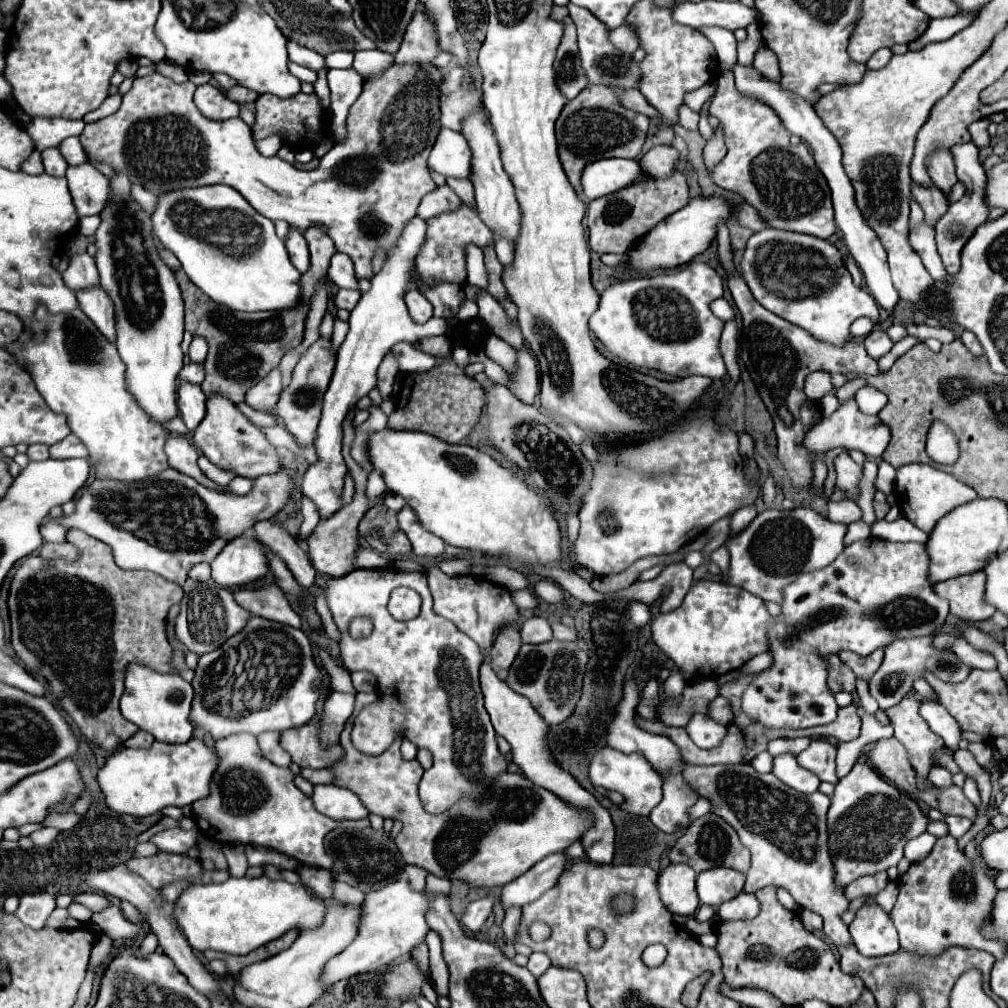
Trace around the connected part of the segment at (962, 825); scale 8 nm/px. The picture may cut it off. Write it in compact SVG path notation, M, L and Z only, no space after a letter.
M945 817L945 823L949 827L949 835L955 839L961 839L971 827L971 821L965 817Z

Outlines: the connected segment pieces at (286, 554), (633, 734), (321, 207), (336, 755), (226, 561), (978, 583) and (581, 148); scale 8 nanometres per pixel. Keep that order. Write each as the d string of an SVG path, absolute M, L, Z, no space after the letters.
M271 521L255 523L253 531L255 531L255 537L261 543L271 547L271 551L277 553L287 563L287 567L293 571L297 583L303 589L309 589L313 585L317 571L311 565L307 553L297 545L293 535L289 535L279 523L275 523L275 531L273 531L273 523Z
M625 681L623 683L623 701L619 703L617 711L615 711L615 717L611 721L605 723L605 733L607 733L607 745L617 749L617 751L623 751L623 753L633 753L633 751L639 751L645 755L645 759L651 763L651 767L659 773L659 777L663 779L663 799L661 803L651 811L649 819L653 825L657 825L657 829L665 831L665 833L675 833L679 829L679 823L681 823L681 829L687 829L691 819L687 817L691 805L695 805L695 801L701 797L697 793L695 797L695 791L689 787L689 783L683 779L683 757L679 753L679 747L665 735L653 735L653 733L647 733L643 729L639 729L635 725L635 709L639 705L639 685L635 681Z
M391 65L381 77L365 81L363 93L351 105L347 117L347 139L337 143L315 171L301 171L293 165L281 161L279 157L263 157L251 137L251 129L239 117L225 121L211 121L199 113L193 103L195 85L173 83L161 73L147 77L137 77L131 91L123 95L121 109L105 119L87 123L81 133L81 145L91 155L91 159L111 165L129 175L131 183L141 183L155 195L171 189L201 187L201 185L231 185L237 189L251 207L259 213L271 215L273 221L283 219L297 231L309 227L321 227L335 243L337 251L351 257L355 265L357 279L369 279L373 275L371 257L383 247L391 249L403 229L403 225L415 217L419 201L423 195L431 193L437 185L431 179L427 157L441 129L439 121L439 81L443 81L443 71L427 65Z
M313 719L303 727L283 731L281 747L291 755L299 767L327 769L343 759L343 747L333 745L329 749L321 747L319 741L319 721Z
M237 537L213 559L213 581L221 587L243 587L269 571L265 549L253 537Z
M981 571L959 575L955 579L947 579L935 585L937 595L949 601L951 613L963 621L981 621L989 619L995 609L983 601L985 575Z
M589 85L583 89L583 95L571 99L563 107L555 123L555 133L559 145L559 159L575 191L581 195L579 179L587 163L601 157L635 159L643 147L649 121L651 119L647 115L623 109L623 105L619 105L619 97L615 97L615 89L605 85Z

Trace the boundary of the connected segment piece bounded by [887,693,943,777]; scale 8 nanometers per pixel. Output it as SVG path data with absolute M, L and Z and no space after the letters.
M911 693L905 701L887 709L887 715L895 729L893 737L907 749L917 775L927 777L931 769L931 753L943 747L943 739L927 727L927 721L919 715L919 705L921 701Z

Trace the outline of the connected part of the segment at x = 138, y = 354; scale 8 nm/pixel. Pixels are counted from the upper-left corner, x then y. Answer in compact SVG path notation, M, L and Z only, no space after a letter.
M115 193L109 195L107 205L99 213L101 225L95 231L95 265L101 275L101 287L105 287L107 295L111 295L115 305L115 327L117 327L117 351L123 363L127 365L127 385L137 403L145 413L149 413L157 423L165 425L165 421L177 415L177 375L183 367L183 299L175 279L175 273L161 261L157 245L151 233L151 217L141 209L137 201L131 197L123 199Z

